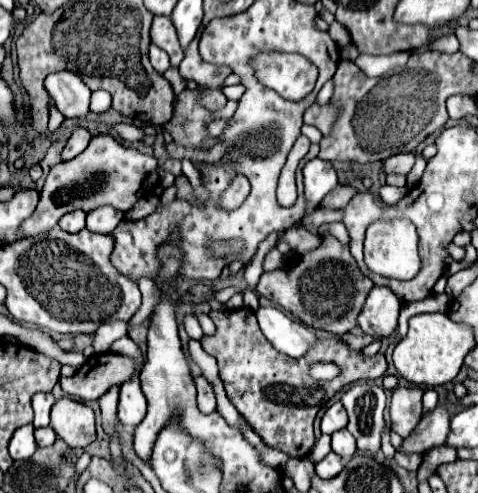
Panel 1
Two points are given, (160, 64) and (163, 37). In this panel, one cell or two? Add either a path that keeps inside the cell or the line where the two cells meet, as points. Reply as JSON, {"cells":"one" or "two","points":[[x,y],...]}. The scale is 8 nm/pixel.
{"cells":"two","points":[[151,44],[157,45],[158,47],[160,47],[160,49],[166,51],[166,53],[169,55],[171,67]]}

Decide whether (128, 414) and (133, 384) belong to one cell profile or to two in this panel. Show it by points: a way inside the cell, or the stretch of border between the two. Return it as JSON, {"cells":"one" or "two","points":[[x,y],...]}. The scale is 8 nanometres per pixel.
{"cells":"one","points":[[131,411]]}

